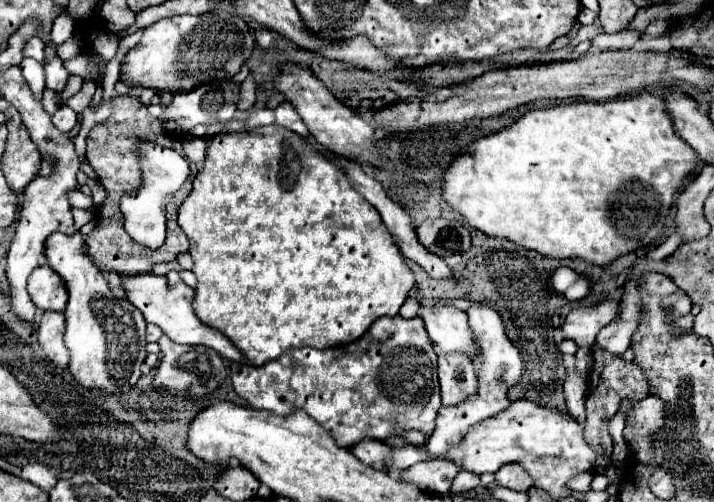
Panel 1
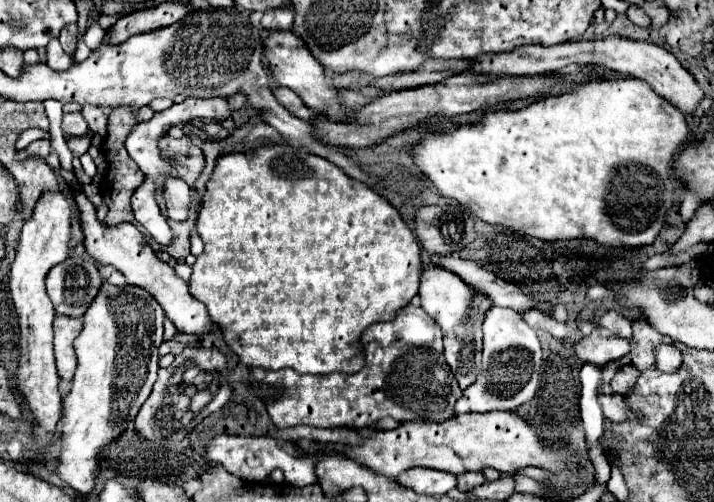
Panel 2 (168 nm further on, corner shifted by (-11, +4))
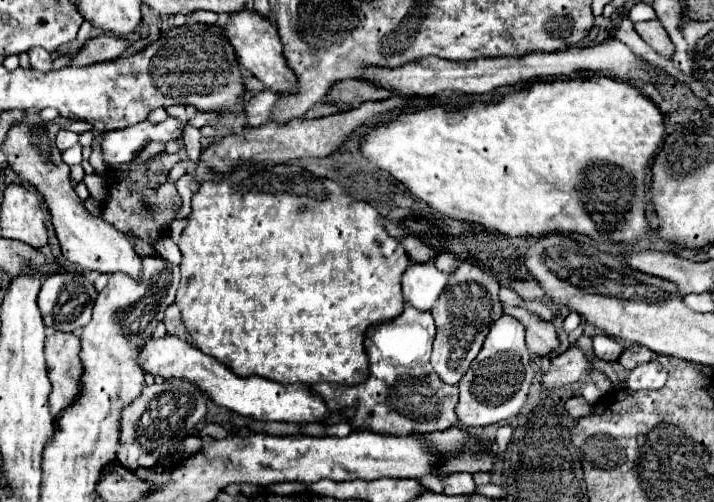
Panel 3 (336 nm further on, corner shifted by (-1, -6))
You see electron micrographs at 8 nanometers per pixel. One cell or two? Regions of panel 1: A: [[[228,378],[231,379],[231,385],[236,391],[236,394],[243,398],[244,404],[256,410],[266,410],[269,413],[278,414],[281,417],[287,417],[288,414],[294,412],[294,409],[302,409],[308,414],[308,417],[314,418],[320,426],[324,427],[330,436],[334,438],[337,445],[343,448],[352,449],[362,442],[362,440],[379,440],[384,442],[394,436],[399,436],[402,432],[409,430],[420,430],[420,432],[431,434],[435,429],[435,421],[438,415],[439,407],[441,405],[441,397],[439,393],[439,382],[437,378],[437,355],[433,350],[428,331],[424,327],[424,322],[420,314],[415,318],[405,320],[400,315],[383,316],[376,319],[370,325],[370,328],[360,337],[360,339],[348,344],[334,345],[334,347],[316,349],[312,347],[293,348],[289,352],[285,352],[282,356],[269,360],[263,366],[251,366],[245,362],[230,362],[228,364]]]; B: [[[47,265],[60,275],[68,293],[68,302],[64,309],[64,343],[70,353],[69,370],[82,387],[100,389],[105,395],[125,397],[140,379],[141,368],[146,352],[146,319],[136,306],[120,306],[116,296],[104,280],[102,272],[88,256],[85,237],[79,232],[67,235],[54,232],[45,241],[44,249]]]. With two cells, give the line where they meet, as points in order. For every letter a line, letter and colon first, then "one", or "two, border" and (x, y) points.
A: one
B: one

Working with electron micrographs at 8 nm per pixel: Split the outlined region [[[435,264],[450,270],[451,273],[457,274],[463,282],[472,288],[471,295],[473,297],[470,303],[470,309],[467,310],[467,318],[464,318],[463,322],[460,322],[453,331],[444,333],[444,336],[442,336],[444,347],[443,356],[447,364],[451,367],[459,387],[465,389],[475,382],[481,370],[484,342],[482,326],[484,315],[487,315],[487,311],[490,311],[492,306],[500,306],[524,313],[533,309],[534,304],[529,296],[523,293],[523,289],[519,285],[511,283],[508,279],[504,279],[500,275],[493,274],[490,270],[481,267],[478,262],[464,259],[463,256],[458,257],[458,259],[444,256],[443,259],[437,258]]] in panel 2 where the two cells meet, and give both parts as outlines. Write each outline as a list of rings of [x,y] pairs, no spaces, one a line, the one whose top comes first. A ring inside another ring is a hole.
[[[444,256],[443,259],[437,258],[435,264],[457,274],[472,289],[487,294],[494,306],[511,308],[520,313],[534,308],[532,300],[523,293],[519,285],[493,274],[490,270],[481,267],[478,262],[464,259],[463,256],[458,259]]]
[[[471,289],[471,295],[473,297],[470,303],[470,309],[467,310],[467,318],[464,318],[463,322],[460,322],[453,331],[444,333],[444,336],[442,336],[443,356],[447,364],[451,367],[452,373],[454,373],[455,379],[458,381],[461,389],[468,388],[478,378],[482,364],[484,342],[482,326],[484,315],[487,315],[487,311],[490,311],[490,308],[494,306],[491,298],[488,298],[487,294],[480,293],[480,290]]]

